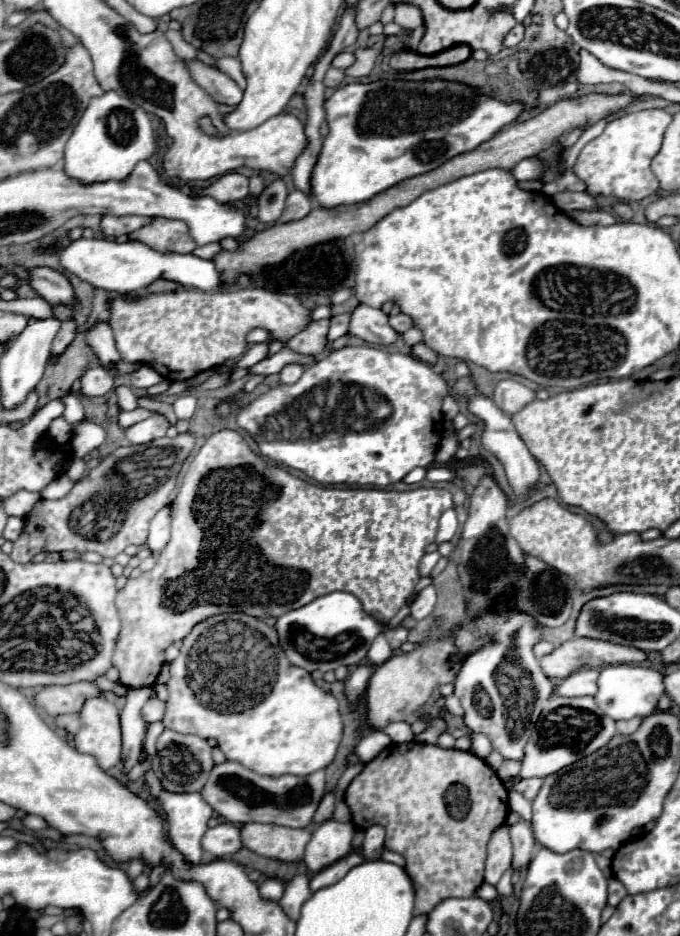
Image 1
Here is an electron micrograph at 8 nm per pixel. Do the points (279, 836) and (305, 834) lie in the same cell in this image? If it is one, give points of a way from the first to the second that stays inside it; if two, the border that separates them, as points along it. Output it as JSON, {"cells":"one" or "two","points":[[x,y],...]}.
{"cells":"one","points":[[292,833]]}

